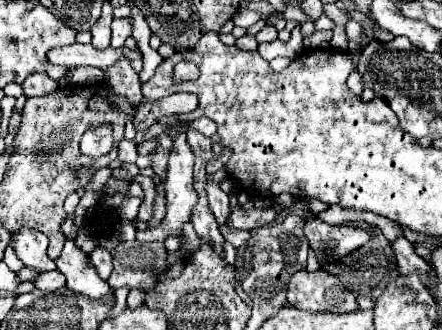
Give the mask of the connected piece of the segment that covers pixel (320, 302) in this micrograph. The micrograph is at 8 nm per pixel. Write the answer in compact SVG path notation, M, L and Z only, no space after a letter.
M301 270L289 278L287 302L299 310L309 312L353 312L357 310L355 296L331 274L323 270Z

